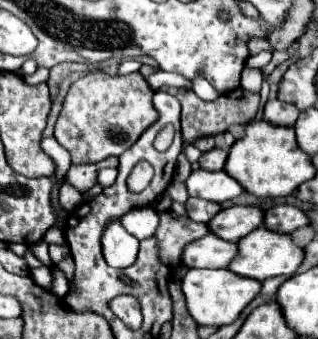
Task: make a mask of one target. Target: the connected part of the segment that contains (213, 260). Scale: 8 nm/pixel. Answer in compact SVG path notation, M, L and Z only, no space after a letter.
M207 234L205 238L185 246L181 260L187 268L225 268L235 254L237 244Z

